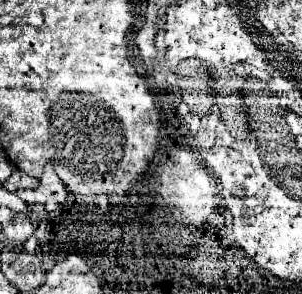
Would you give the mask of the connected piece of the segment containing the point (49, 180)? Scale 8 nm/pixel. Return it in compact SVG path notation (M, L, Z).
M45 165L43 169L43 175L39 179L39 185L35 189L25 189L25 191L19 191L19 197L29 203L29 205L45 205L49 201L55 201L55 203L65 203L67 199L67 189L65 185L61 185L61 179L53 173L53 167L51 165Z

